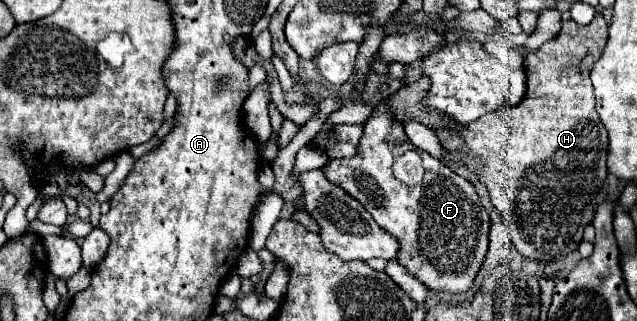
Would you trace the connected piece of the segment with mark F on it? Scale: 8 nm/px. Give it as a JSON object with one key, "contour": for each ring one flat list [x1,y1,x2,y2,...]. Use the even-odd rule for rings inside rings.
{"contour":[[383,99,375,107,369,121,365,123,365,133,363,133,363,141,359,143,359,153,351,159,329,159,327,165,323,167,323,173,333,185,339,185,343,191,347,191,351,197,355,197,383,229,387,229,391,235,399,237,401,249,399,249,397,259,401,265,407,267,407,271,411,275,419,277,429,289,437,289,437,291,467,293,471,289,473,279,487,253,487,237,489,237,489,227,491,227,489,213,483,209,479,195,475,193,475,187,469,181,459,177,455,171,451,171,445,163,437,161,435,157,431,157,427,151,417,149,407,139,407,135,403,131,403,123,391,115,389,99],[411,149,421,155,423,169,425,169,423,181,417,185,405,185,399,179,395,179,395,175,393,175,395,159]]}

